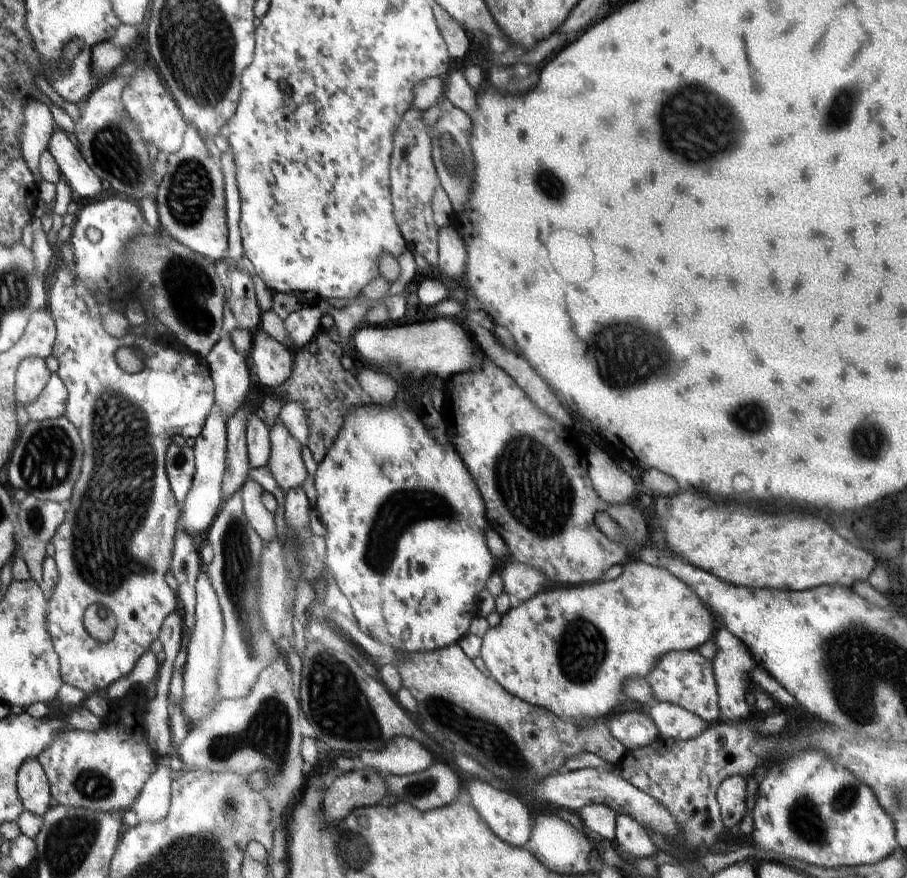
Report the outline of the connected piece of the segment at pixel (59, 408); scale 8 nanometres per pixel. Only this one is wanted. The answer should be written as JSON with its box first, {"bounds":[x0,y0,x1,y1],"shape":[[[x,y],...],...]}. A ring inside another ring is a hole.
{"bounds":[24,374,66,421],"shape":[[[52,374],[42,394],[24,406],[30,420],[41,421],[64,416],[66,412],[66,387],[57,374]]]}

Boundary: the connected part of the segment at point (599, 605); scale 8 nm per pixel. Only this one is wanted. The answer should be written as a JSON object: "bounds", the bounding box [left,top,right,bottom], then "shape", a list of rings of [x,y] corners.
{"bounds":[480,559,716,723],"shape":[[[631,559],[623,564],[623,572],[616,578],[596,583],[585,583],[583,586],[570,590],[552,588],[541,591],[533,598],[521,602],[516,608],[511,608],[502,615],[502,621],[495,628],[489,628],[482,637],[483,646],[480,655],[481,660],[489,670],[490,676],[495,679],[504,690],[522,701],[551,711],[560,719],[572,720],[574,722],[590,723],[596,718],[602,718],[620,703],[623,687],[628,680],[634,678],[646,678],[657,666],[657,661],[671,651],[697,650],[702,644],[711,640],[716,630],[713,628],[714,616],[703,606],[694,592],[684,582],[675,578],[669,570],[662,567],[652,566],[640,559]]]}

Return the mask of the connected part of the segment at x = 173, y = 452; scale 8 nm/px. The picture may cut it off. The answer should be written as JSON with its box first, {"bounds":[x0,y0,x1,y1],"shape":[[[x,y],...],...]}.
{"bounds":[165,443,195,504],"shape":[[[171,443],[165,455],[165,470],[172,495],[181,504],[186,499],[195,476],[193,448]]]}

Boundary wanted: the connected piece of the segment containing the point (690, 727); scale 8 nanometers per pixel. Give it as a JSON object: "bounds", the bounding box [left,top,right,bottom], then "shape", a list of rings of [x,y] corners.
{"bounds":[650,702,710,741],"shape":[[[653,702],[650,719],[662,739],[686,741],[698,737],[710,726],[683,707],[664,702]]]}

